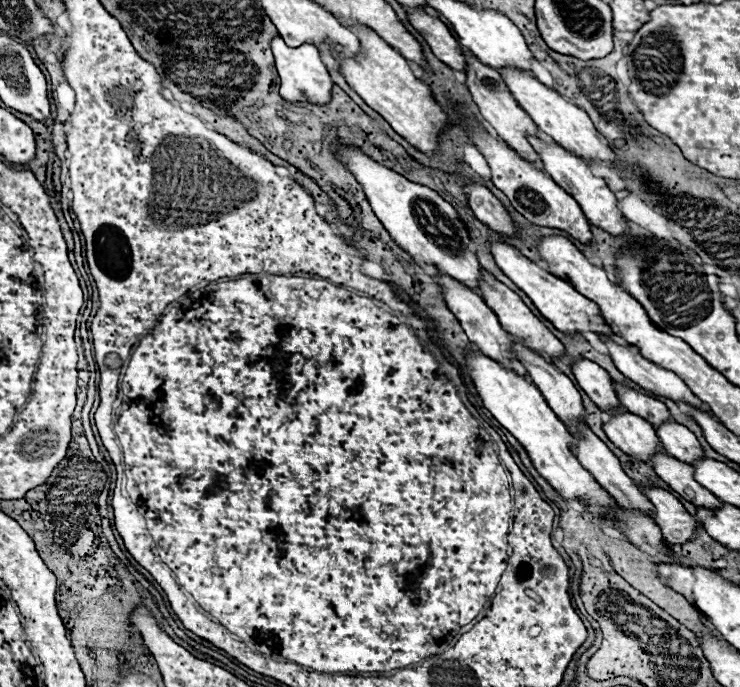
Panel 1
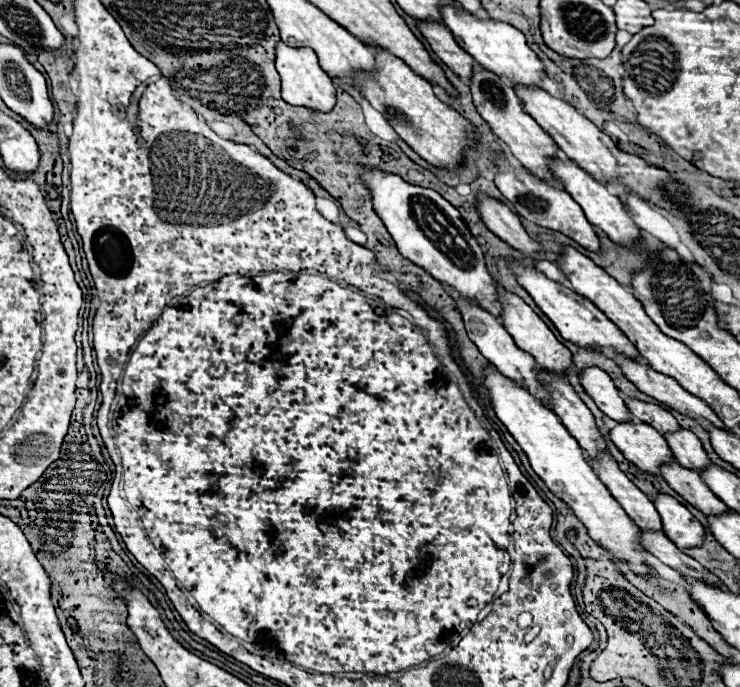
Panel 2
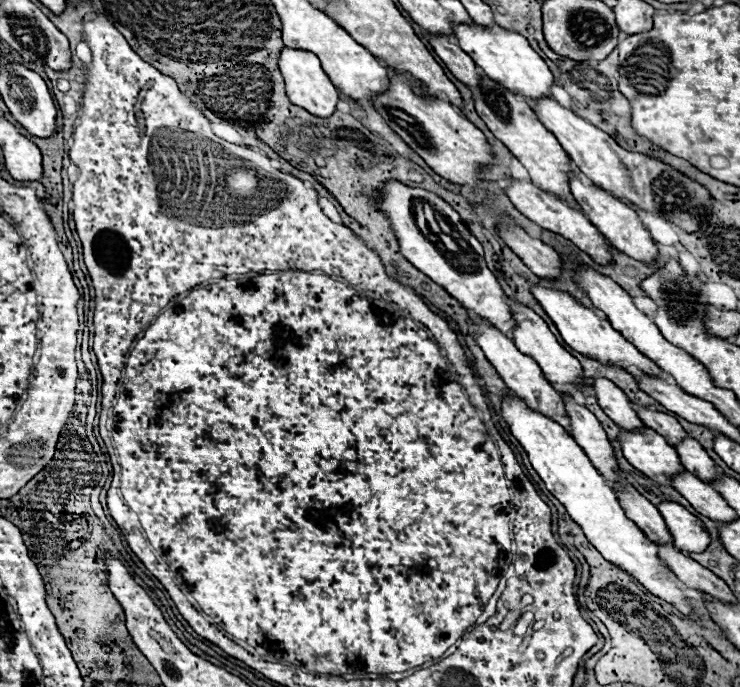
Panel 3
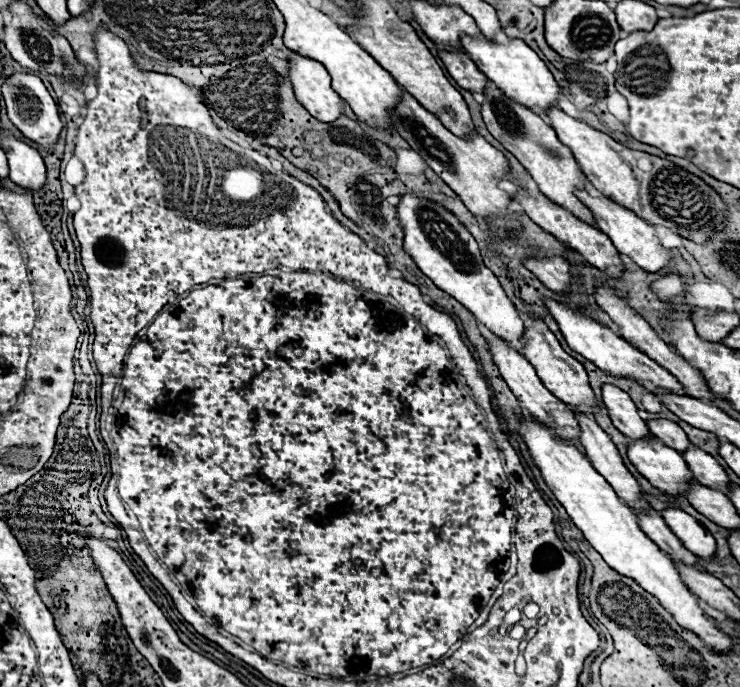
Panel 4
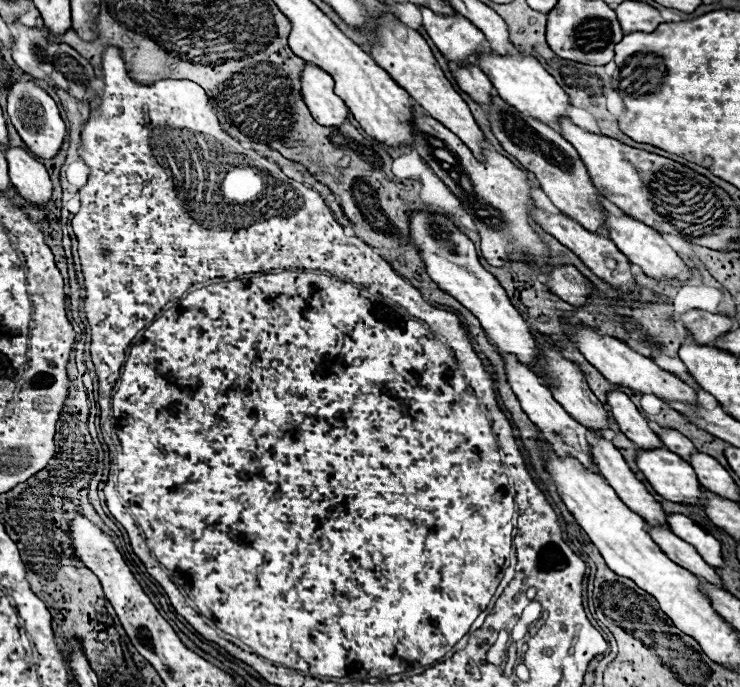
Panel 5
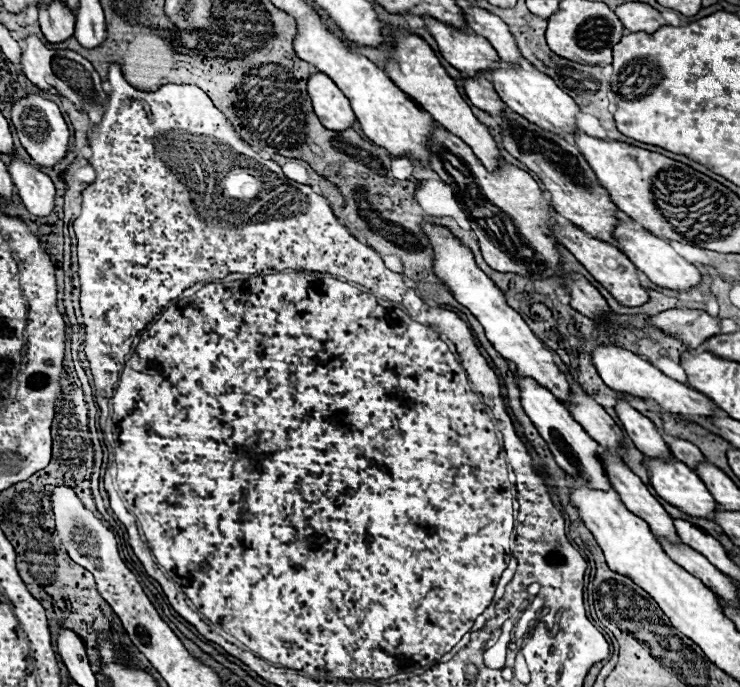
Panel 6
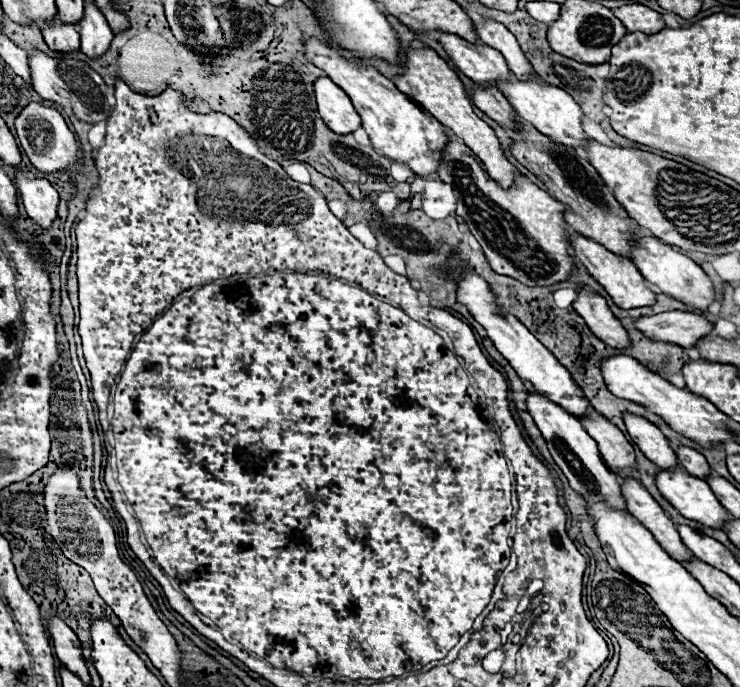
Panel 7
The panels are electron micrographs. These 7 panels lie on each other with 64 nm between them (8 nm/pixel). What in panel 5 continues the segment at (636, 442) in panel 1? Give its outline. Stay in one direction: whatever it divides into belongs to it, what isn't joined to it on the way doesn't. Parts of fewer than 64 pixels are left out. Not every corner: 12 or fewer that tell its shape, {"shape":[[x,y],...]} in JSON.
{"shape":[[668,448],[636,450],[662,498],[700,504],[694,468]]}

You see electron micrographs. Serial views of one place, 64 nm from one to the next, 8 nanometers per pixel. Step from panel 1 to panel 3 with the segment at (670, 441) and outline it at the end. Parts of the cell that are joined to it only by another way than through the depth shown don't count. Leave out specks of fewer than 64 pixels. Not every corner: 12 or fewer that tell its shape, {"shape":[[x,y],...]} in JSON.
{"shape":[[692,436],[674,444],[682,466],[710,482],[718,476],[712,458]]}

